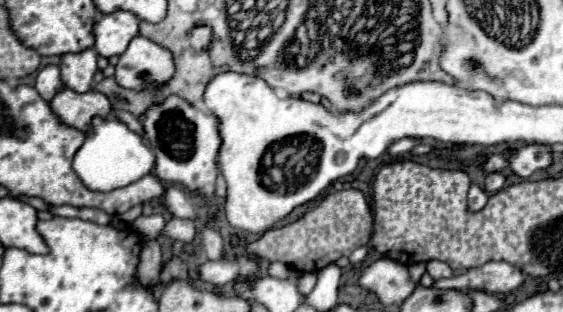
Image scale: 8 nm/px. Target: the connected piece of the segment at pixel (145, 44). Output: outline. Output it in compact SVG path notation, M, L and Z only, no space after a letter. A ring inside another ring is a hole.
M134 36L116 64L116 82L140 90L146 84L166 82L174 74L172 54L144 36Z

